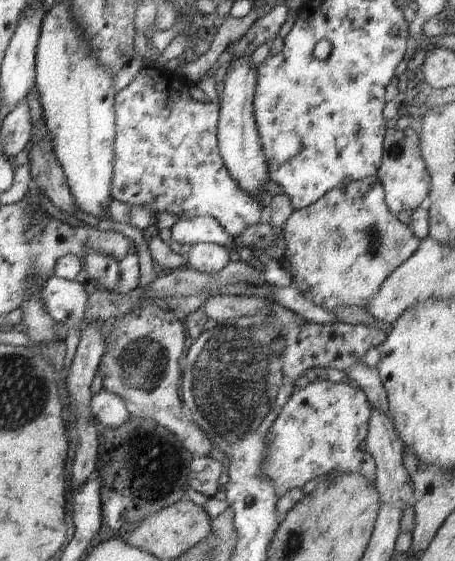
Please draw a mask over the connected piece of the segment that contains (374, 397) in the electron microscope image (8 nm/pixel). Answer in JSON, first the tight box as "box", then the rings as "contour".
{"box":[346,360,389,414],"contour":[[[362,360],[355,363],[347,371],[346,376],[356,381],[358,388],[365,393],[368,403],[373,409],[379,409],[379,411],[389,414],[386,393],[380,381],[378,367],[367,367]]]}

